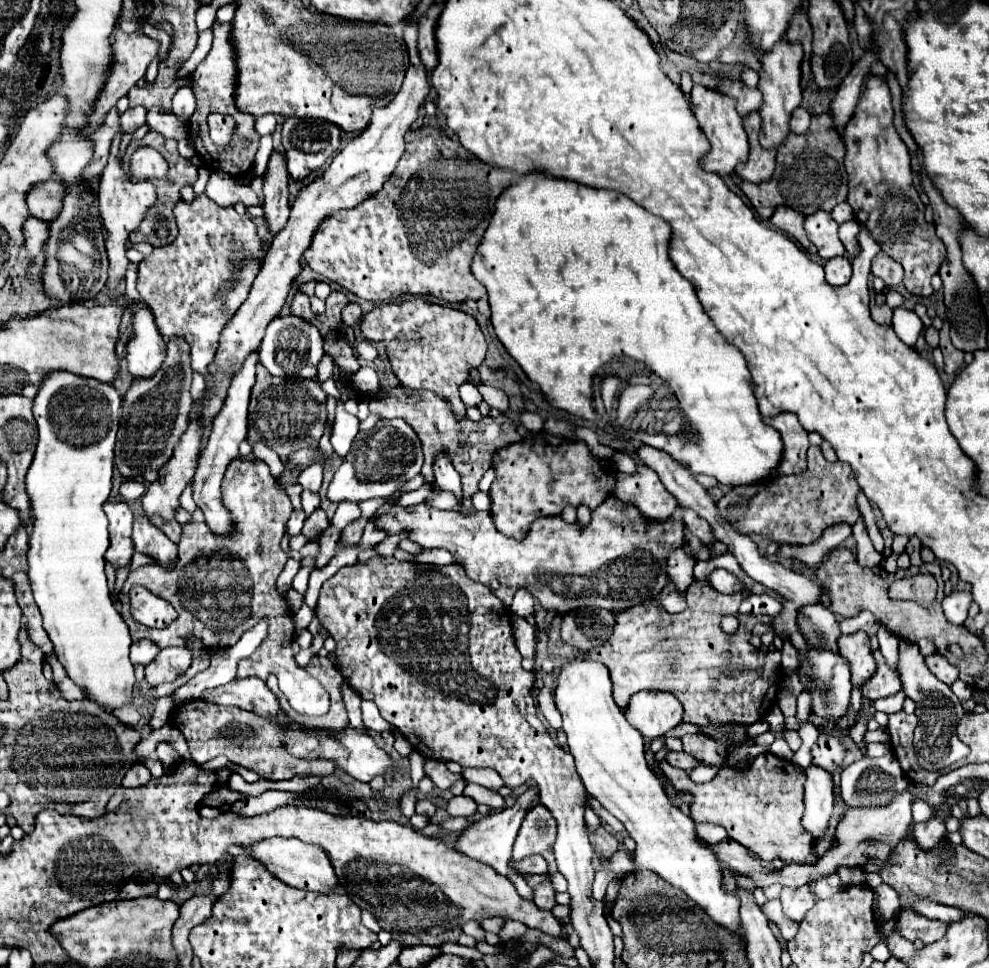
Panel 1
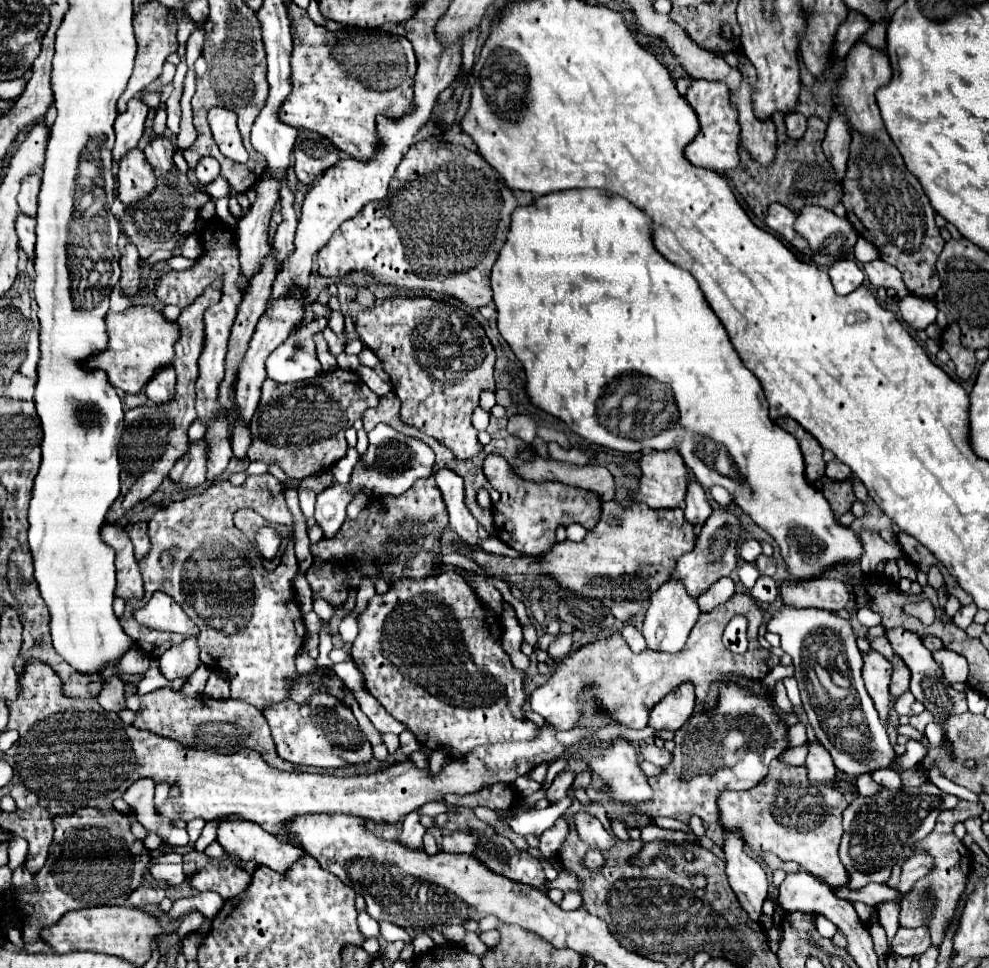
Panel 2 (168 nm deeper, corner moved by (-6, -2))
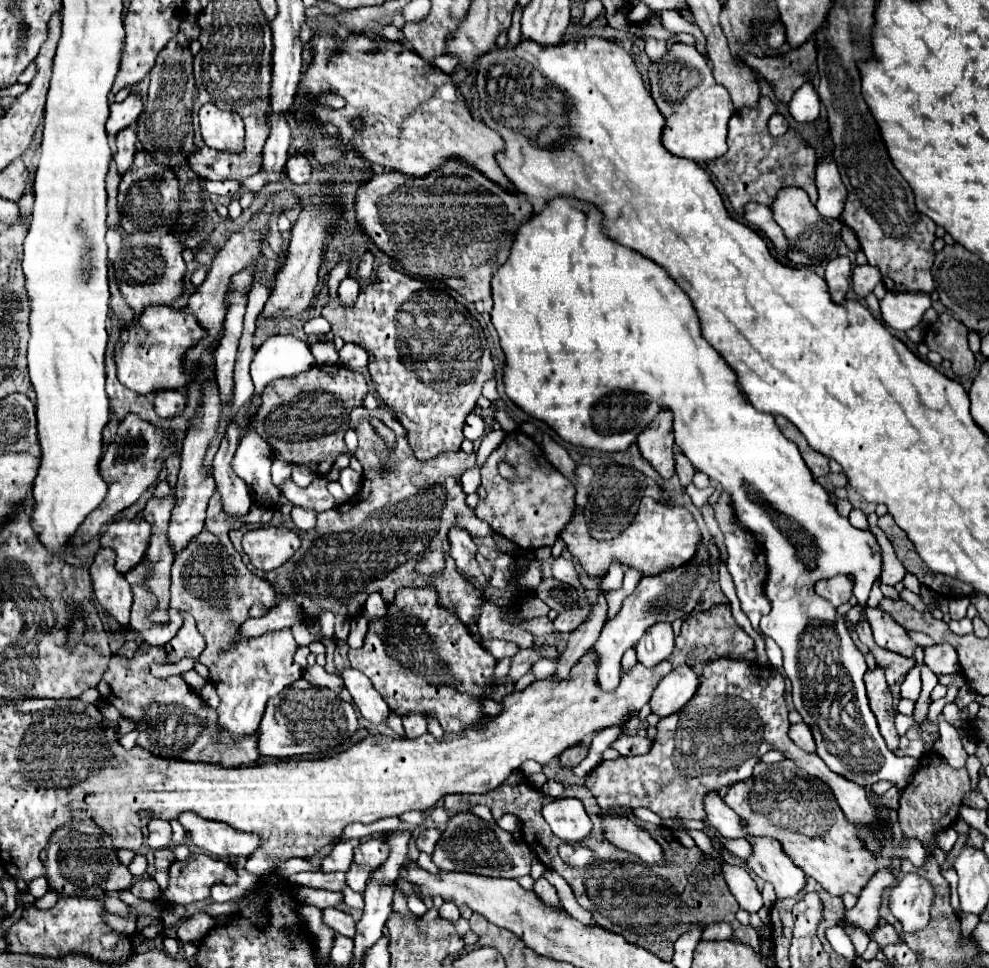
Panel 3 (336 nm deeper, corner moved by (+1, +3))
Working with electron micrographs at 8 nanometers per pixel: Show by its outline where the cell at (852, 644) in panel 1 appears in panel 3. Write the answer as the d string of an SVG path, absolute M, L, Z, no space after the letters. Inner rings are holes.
M876 666L874 670L868 670L864 674L866 690L868 690L868 700L870 708L878 720L878 728L888 744L890 750L898 748L898 732L894 728L894 708L892 708L892 694L890 688L884 680L884 670Z

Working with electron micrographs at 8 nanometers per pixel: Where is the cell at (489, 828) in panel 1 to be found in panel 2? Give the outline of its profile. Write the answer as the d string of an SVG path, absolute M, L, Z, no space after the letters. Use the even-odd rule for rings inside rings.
M459 829L447 837L443 837L441 841L441 851L445 853L473 853L477 843L477 835L467 831L467 829Z

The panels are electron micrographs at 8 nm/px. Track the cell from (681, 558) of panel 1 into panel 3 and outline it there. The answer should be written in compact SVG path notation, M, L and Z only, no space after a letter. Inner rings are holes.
M658 622L652 624L642 640L636 644L636 654L638 654L638 662L644 666L654 666L662 660L666 660L674 650L674 630L672 624L668 622ZM652 656L652 662L648 662L648 658Z

